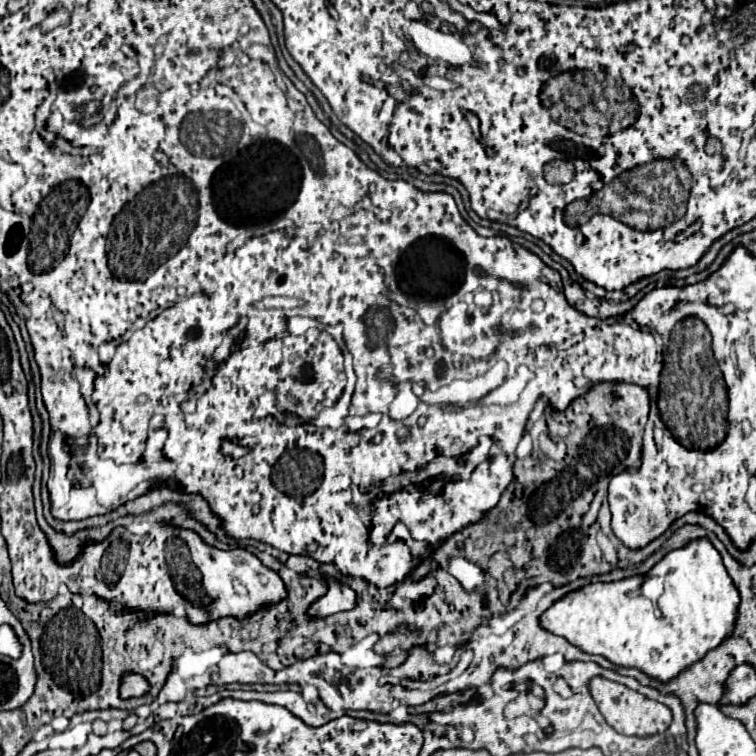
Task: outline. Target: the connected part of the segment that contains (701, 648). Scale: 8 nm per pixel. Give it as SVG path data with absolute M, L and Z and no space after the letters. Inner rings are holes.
M696 539L682 549L670 551L658 565L654 565L654 571L656 575L664 575L666 579L664 593L656 601L662 613L660 617L652 615L652 603L620 603L620 581L616 581L616 583L588 585L562 597L542 615L540 621L544 629L548 629L554 635L566 637L570 643L578 645L586 653L602 655L614 665L634 667L646 673L650 679L662 683L672 681L674 677L678 677L678 673L686 671L692 663L700 661L708 651L716 649L722 641L730 637L738 617L740 595L734 583L730 581L730 575L726 573L720 553L712 547L708 539ZM652 651L658 653L658 659L652 659Z

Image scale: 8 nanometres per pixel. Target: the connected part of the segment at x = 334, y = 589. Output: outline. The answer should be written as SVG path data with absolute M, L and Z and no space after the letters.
M328 581L328 593L324 597L320 597L312 607L310 607L310 615L312 617L326 617L326 615L334 615L340 611L348 611L356 607L356 593L354 589L350 589L348 585L340 585L336 581Z

